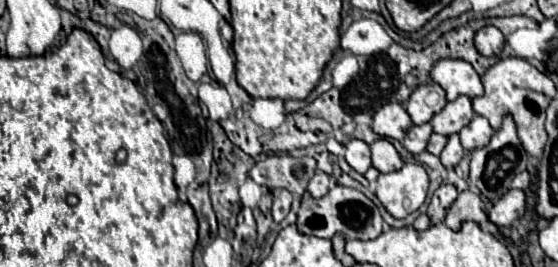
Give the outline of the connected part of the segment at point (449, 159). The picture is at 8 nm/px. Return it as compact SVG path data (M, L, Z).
M457 134L449 136L449 142L447 142L447 146L443 148L443 152L441 152L441 162L443 162L443 166L445 166L445 168L453 168L453 166L457 166L457 164L461 162L463 156L465 156L465 150L463 150L463 146L461 146L461 142L459 142L459 136L457 136Z

